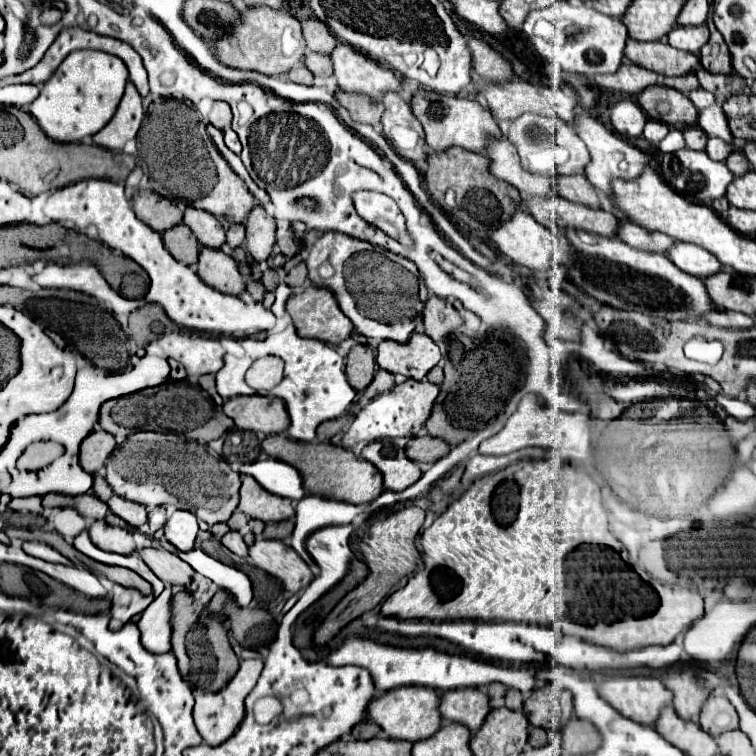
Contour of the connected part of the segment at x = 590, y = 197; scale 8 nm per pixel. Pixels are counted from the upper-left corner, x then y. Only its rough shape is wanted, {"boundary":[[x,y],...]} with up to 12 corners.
{"boundary":[[556,176],[554,190],[566,200],[600,208],[586,176]]}

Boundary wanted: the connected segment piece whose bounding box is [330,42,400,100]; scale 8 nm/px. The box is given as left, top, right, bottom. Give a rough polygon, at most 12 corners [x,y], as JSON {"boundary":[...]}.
{"boundary":[[344,42],[330,60],[338,86],[380,100],[400,90],[392,70]]}

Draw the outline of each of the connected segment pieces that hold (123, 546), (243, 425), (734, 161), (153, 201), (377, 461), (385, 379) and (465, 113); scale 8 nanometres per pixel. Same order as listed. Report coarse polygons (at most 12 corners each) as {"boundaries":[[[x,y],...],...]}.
{"boundaries":[[[106,522],[90,526],[92,542],[106,552],[134,554],[132,534]],[[238,396],[224,404],[236,428],[280,434],[290,426],[280,398]],[[732,152],[726,166],[734,176],[750,170],[750,164],[742,152]],[[138,190],[136,216],[156,232],[182,224],[182,210],[150,190]],[[390,440],[370,442],[362,458],[400,492],[422,476],[420,466]],[[386,370],[374,376],[364,398],[372,400],[378,394],[390,392],[396,382]],[[416,90],[410,100],[434,152],[484,152],[500,138],[476,100]]]}

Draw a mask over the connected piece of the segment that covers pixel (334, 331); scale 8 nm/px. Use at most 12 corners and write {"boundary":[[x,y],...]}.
{"boundary":[[310,286],[286,304],[298,336],[340,346],[354,332],[334,294]]}

